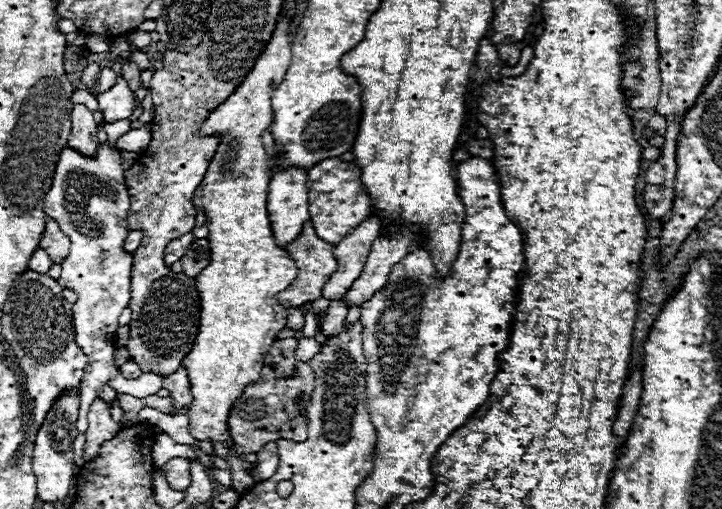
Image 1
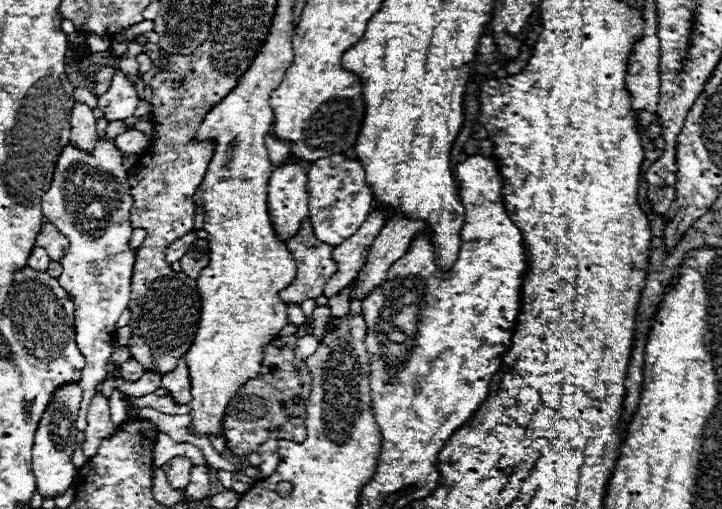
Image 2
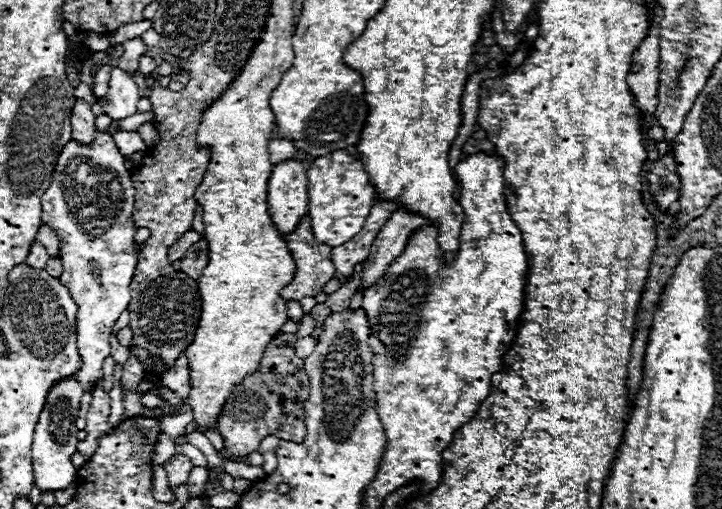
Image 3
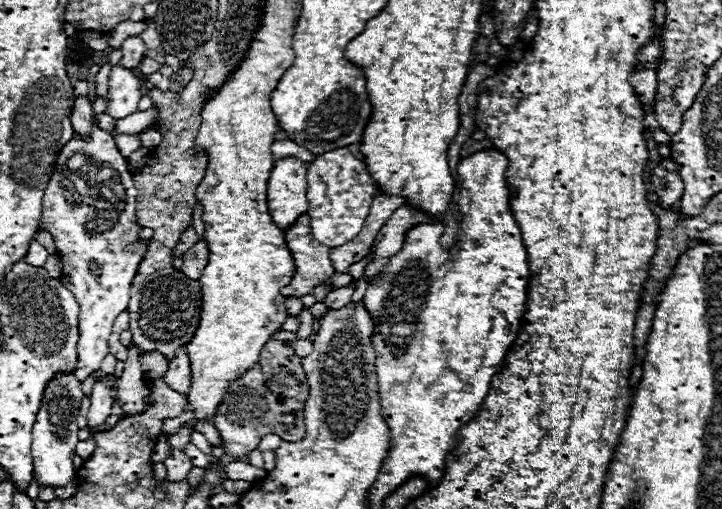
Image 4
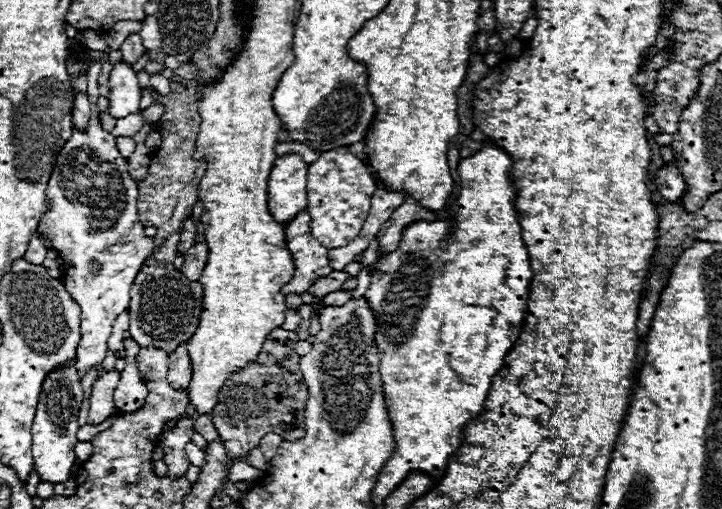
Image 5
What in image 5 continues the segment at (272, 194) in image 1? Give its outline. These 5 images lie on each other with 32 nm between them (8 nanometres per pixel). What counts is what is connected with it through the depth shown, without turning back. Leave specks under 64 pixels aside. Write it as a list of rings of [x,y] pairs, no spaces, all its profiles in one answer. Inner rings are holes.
[[[284,154],[276,158],[268,178],[268,208],[278,222],[288,222],[300,210],[306,210],[306,172],[308,164],[298,154]]]

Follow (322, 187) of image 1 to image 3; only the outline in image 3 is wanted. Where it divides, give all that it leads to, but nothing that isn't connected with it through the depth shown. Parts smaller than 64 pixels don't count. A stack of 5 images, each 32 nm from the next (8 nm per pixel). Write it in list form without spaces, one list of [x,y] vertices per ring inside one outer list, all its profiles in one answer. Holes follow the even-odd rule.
[[[336,150],[328,156],[312,160],[308,168],[308,202],[310,220],[316,240],[328,246],[340,246],[360,232],[366,216],[370,214],[376,198],[374,186],[364,170],[364,164],[348,154],[348,150]]]

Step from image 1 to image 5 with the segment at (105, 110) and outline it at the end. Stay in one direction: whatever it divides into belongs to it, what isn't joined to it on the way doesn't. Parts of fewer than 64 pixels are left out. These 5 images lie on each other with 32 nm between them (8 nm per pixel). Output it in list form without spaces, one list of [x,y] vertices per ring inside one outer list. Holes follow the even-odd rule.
[[[116,62],[110,72],[110,92],[108,92],[108,114],[114,118],[126,118],[140,110],[140,86],[136,72],[130,64]]]

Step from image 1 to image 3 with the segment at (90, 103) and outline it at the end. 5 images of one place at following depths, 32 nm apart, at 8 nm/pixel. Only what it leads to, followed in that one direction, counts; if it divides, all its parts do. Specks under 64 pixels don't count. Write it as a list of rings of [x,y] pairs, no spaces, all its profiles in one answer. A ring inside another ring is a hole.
[[[80,82],[80,84],[74,88],[74,96],[76,96],[76,98],[84,98],[90,106],[96,102],[96,96],[92,94],[92,90],[90,90],[90,86],[88,86],[86,82]]]

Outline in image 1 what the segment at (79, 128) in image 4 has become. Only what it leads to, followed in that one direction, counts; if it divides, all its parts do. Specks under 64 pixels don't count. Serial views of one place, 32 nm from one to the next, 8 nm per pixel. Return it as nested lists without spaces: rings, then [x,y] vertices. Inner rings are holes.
[[[74,104],[72,108],[72,134],[68,138],[68,146],[86,156],[96,154],[98,148],[96,122],[92,112],[84,104]]]

